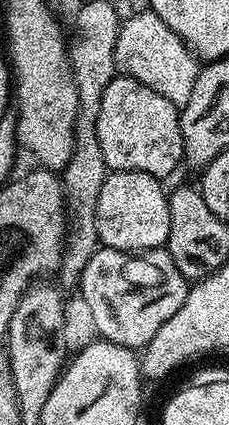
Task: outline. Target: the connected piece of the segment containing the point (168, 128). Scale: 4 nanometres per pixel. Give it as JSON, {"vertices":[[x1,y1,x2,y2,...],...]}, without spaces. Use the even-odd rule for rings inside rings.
{"vertices":[[117,76,105,88,101,96,101,112,97,112,97,141,101,144,101,156,105,156,108,171,136,170,149,172,155,178,167,180,167,177,184,161,183,137,181,136,180,107,175,106,161,92,153,92,141,80,126,76]]}

